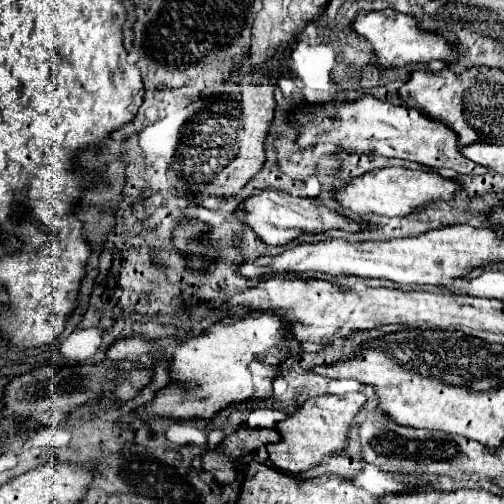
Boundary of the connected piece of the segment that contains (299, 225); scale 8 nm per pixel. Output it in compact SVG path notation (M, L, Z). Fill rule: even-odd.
M264 189L258 195L252 195L250 199L246 199L242 203L240 219L268 245L286 245L286 243L298 239L300 235L316 235L316 233L324 233L328 229L342 229L348 233L366 229L362 221L350 219L334 209L328 209L328 207L316 203L314 199L300 199L300 197L292 197L284 191L272 191L272 189Z

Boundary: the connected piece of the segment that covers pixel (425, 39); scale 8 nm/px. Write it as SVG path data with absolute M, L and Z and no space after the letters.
M384 9L384 11L372 11L364 17L356 17L354 21L354 31L362 37L366 37L372 45L374 45L374 53L378 57L380 67L404 67L410 63L428 63L428 61L446 61L446 63L454 63L454 59L458 57L456 49L450 47L450 43L432 31L422 31L416 25L416 19L392 9Z

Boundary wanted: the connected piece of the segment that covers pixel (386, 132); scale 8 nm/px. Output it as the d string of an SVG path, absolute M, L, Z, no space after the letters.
M370 95L354 103L326 103L326 105L304 103L294 113L292 121L298 123L300 133L298 145L304 149L316 143L334 143L342 151L400 157L432 169L450 169L458 175L484 175L488 171L460 153L458 135L440 121L428 119L426 115L412 107L392 105L386 101L378 101Z

